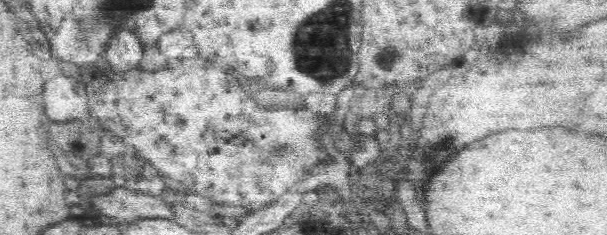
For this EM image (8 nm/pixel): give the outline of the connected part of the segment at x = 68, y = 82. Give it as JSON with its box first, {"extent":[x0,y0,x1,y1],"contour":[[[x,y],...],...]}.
{"extent":[44,75,88,121],"contour":[[[58,75],[44,85],[46,115],[54,121],[84,117],[88,112],[86,89],[80,81],[68,75]]]}

